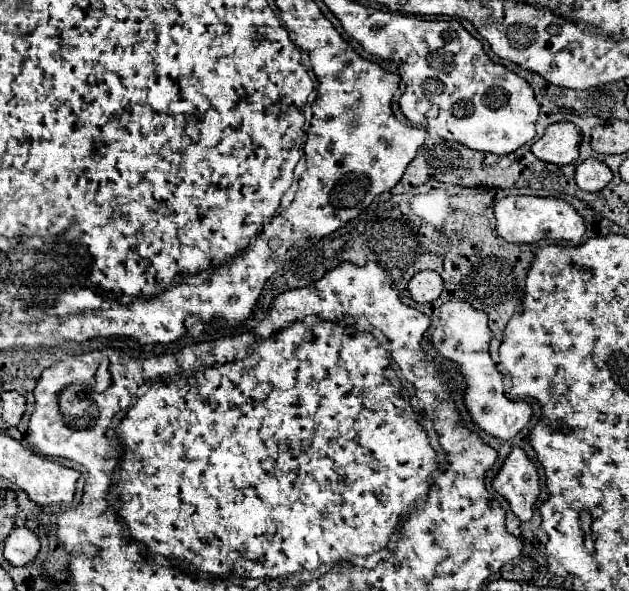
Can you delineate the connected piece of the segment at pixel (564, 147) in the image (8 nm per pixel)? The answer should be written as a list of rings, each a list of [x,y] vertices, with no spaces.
[[[560,121],[548,125],[546,133],[532,145],[532,153],[546,163],[568,165],[578,159],[578,147],[580,147],[578,127],[570,121]]]

